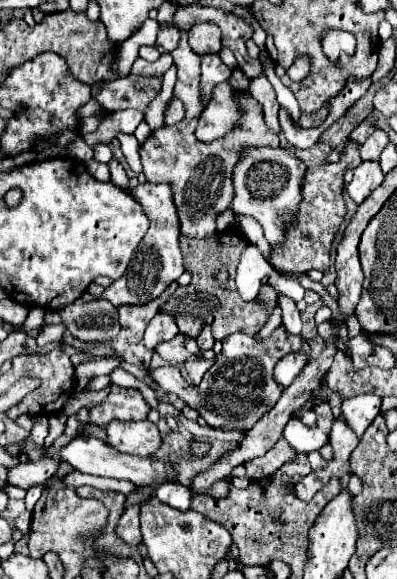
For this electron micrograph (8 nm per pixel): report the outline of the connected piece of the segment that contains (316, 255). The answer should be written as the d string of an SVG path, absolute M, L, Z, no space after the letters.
M352 140L342 150L340 161L308 168L308 174L304 178L304 206L300 206L300 214L296 216L292 230L288 230L288 242L284 242L282 250L274 250L272 258L270 258L270 264L276 270L308 272L308 270L316 268L320 272L328 272L332 242L334 242L336 232L346 216L343 175L347 168L356 168L360 162L362 162L360 146L356 146L356 142Z

